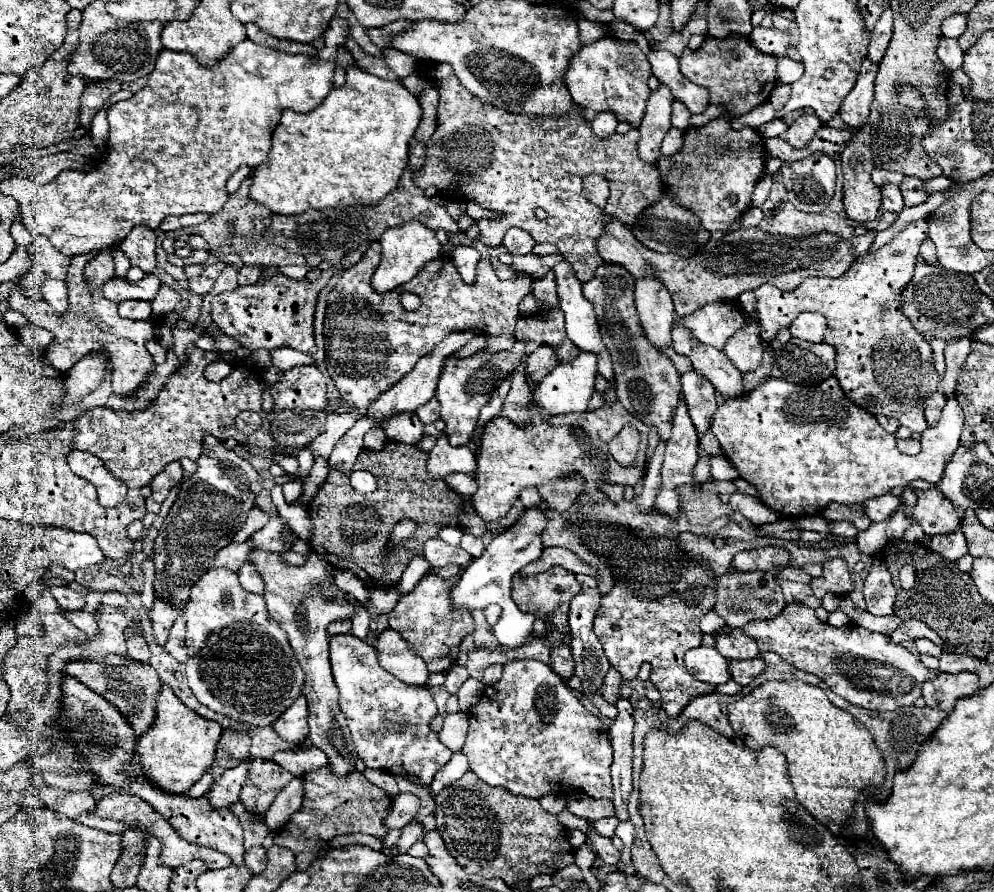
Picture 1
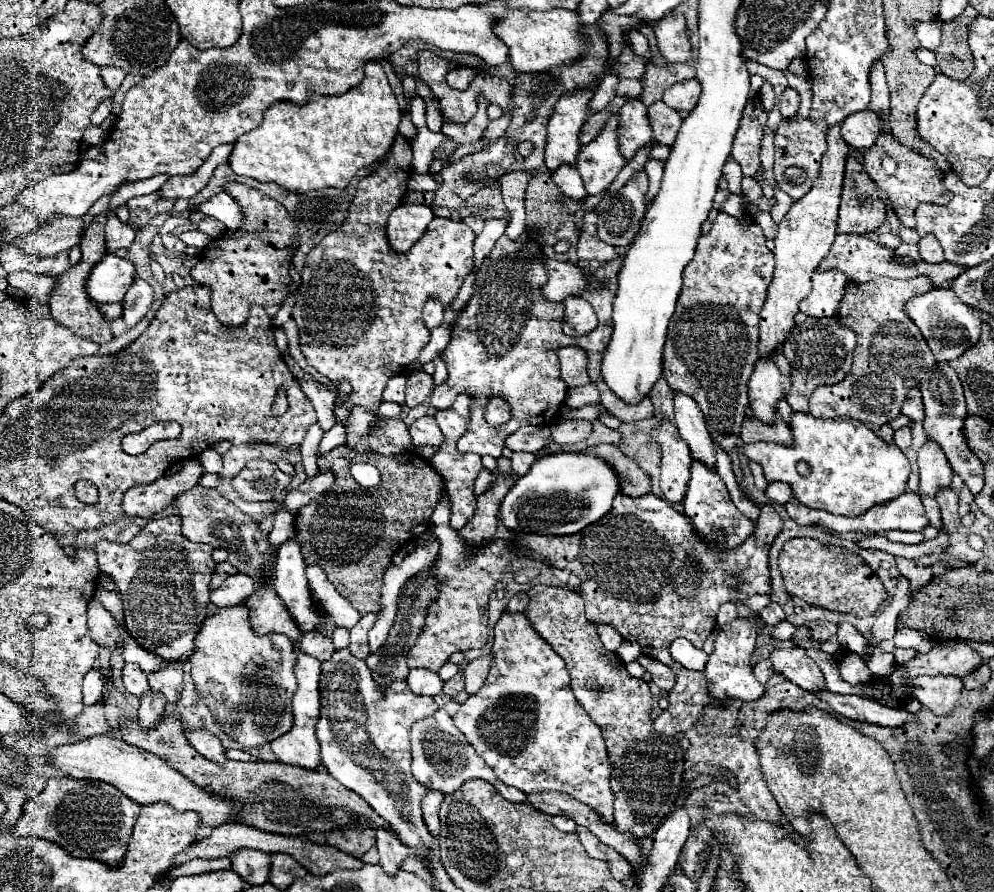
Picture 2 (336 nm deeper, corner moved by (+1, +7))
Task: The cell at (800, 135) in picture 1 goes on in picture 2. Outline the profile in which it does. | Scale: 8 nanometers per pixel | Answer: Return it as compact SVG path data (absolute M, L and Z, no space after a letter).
M788 87L788 89L782 93L778 107L780 107L780 113L782 113L784 119L792 119L792 117L796 115L798 107L800 107L800 95L798 95L798 91L794 91L794 89Z

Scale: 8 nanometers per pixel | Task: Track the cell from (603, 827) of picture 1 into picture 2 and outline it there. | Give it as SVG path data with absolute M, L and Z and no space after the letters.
M556 815L556 817L552 817L552 821L560 831L566 831L566 833L574 833L574 829L578 827L578 823L570 821L570 817L566 817L566 815Z

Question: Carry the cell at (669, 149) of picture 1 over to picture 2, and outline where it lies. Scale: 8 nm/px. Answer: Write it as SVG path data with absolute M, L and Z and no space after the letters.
M648 159L644 171L650 179L650 187L648 187L648 195L646 195L646 201L652 201L660 189L660 181L662 181L662 169L664 169L664 161L660 159Z

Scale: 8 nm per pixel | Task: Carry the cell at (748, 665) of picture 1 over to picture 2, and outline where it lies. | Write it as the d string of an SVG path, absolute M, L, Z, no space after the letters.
M826 689L826 693L814 693L822 701L826 701L838 715L848 719L858 719L866 723L876 723L884 727L898 727L912 719L912 715L904 709L892 709L878 701L858 697L858 695L840 695Z

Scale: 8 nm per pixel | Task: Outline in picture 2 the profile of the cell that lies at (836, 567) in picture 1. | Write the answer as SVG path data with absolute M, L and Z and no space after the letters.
M790 539L778 557L780 575L784 579L786 591L796 595L810 605L838 611L854 613L858 617L872 615L880 603L888 597L882 581L866 565L866 561L842 547L828 547L814 539Z

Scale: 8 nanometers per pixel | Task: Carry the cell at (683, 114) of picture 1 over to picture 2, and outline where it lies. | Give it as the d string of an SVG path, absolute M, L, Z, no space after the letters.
M656 101L648 107L654 139L664 145L672 145L678 137L678 129L682 125L682 117L678 111L670 109L664 101Z

